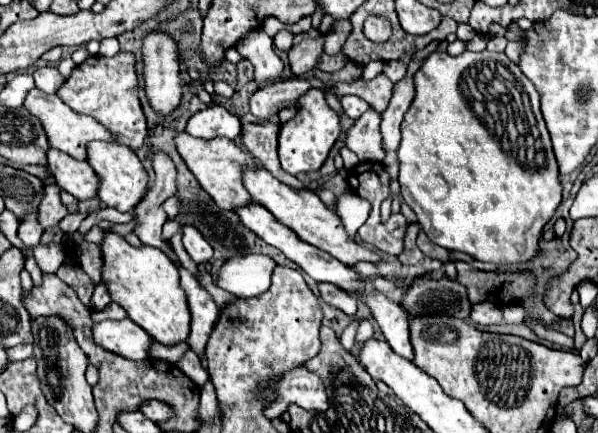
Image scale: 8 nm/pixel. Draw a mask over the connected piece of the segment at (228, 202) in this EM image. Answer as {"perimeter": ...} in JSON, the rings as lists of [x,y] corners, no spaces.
{"perimeter":[[[180,133],[176,137],[176,149],[180,151],[182,159],[186,161],[188,169],[194,173],[194,177],[200,181],[202,189],[216,201],[216,205],[224,211],[234,211],[238,207],[246,207],[254,203],[250,193],[244,187],[244,169],[254,169],[256,161],[250,153],[240,149],[232,139],[196,139],[188,133]]]}

